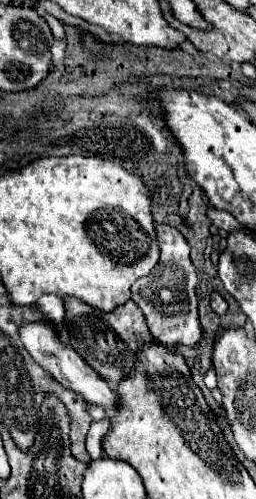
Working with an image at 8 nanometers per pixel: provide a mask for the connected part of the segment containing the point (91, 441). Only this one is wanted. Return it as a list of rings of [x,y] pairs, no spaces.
[[[98,421],[98,423],[92,423],[90,425],[90,431],[88,431],[88,437],[86,437],[86,449],[90,453],[92,459],[100,459],[102,457],[102,441],[104,441],[104,435],[110,431],[112,423],[110,421]]]

